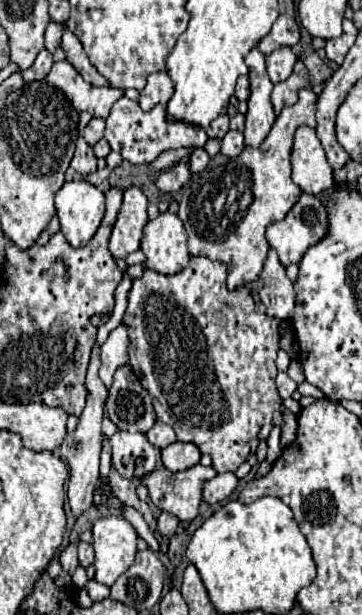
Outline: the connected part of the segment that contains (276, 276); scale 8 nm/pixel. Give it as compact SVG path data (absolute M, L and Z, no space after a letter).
M269 249L269 257L257 279L257 289L269 317L275 317L277 321L291 319L291 311L295 307L295 289L275 249Z

